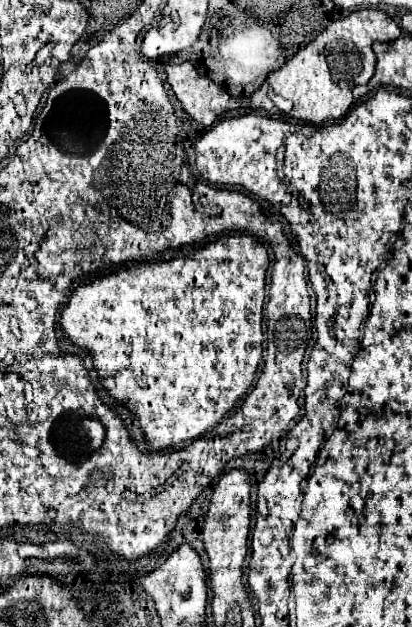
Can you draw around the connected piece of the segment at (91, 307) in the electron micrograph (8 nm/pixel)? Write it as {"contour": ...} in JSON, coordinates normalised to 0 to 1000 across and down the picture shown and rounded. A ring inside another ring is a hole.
{"contour":[[[539,375],[539,378],[515,381],[505,391],[495,391],[490,397],[481,397],[466,407],[427,410],[417,416],[340,419],[335,426],[296,429],[286,435],[267,434],[240,439],[177,464],[163,488],[150,496],[146,522],[184,550],[214,553],[218,560],[228,560],[228,585],[233,585],[238,598],[248,601],[252,617],[282,633],[282,640],[306,643],[330,659],[330,665],[340,668],[340,678],[350,684],[354,703],[364,710],[359,719],[393,719],[413,710],[437,710],[442,703],[483,699],[490,691],[519,681],[573,646],[573,640],[597,627],[597,620],[612,614],[626,579],[636,573],[636,486],[641,486],[650,419],[655,419],[650,400],[626,381],[612,381],[607,375]]]}

